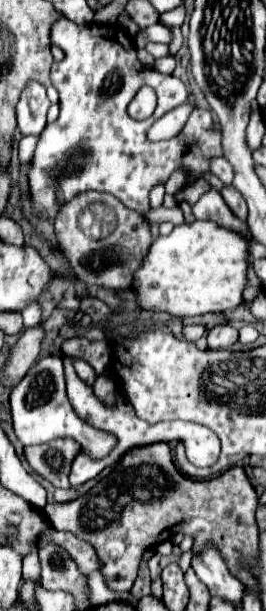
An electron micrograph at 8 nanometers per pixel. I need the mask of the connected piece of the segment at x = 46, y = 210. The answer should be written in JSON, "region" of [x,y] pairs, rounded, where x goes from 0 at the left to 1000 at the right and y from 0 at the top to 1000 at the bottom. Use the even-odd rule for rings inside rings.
{"region":[[[229,28],[192,47],[192,70],[237,80],[244,97],[199,103],[192,113],[192,136],[222,149],[222,175],[229,185],[207,201],[184,201],[147,224],[132,254],[124,254],[124,277],[109,283],[109,306],[117,322],[139,345],[162,355],[199,358],[229,339],[229,332],[259,329],[274,319],[305,313],[395,313],[432,319],[477,339],[553,349],[560,339],[560,313],[583,300],[620,300],[628,290],[673,270],[695,270],[726,286],[756,286],[786,280],[786,257],[831,257],[831,221],[733,221],[733,224],[665,224],[635,231],[560,231],[553,211],[560,198],[613,191],[628,182],[688,172],[703,165],[703,142],[658,123],[613,123],[583,113],[553,113],[515,97],[515,80],[455,41],[380,41],[380,38],[320,38],[289,41],[244,28]],[[530,139],[583,142],[590,152],[590,178],[545,198],[508,198],[477,185],[485,165],[508,159]],[[711,231],[741,234],[741,254],[695,254]]]}

